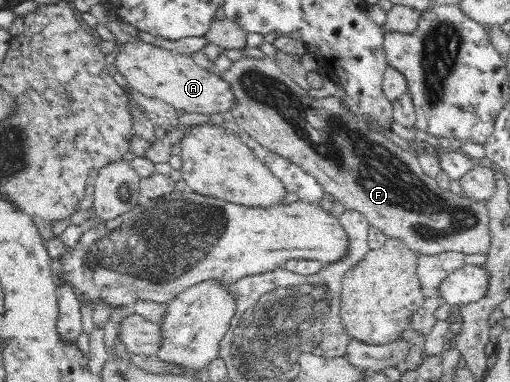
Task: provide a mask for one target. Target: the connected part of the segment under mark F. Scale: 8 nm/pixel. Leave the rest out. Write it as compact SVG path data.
M244 57L233 62L222 77L231 83L235 93L237 106L231 113L241 131L247 132L261 145L313 175L324 190L347 210L363 213L372 226L379 228L389 238L402 240L417 254L436 255L447 251L464 255L489 254L490 218L485 203L440 188L434 178L423 172L416 151L404 151L382 134L369 131L367 123L346 110L337 94L320 100L309 97L304 88L284 74L269 58Z

